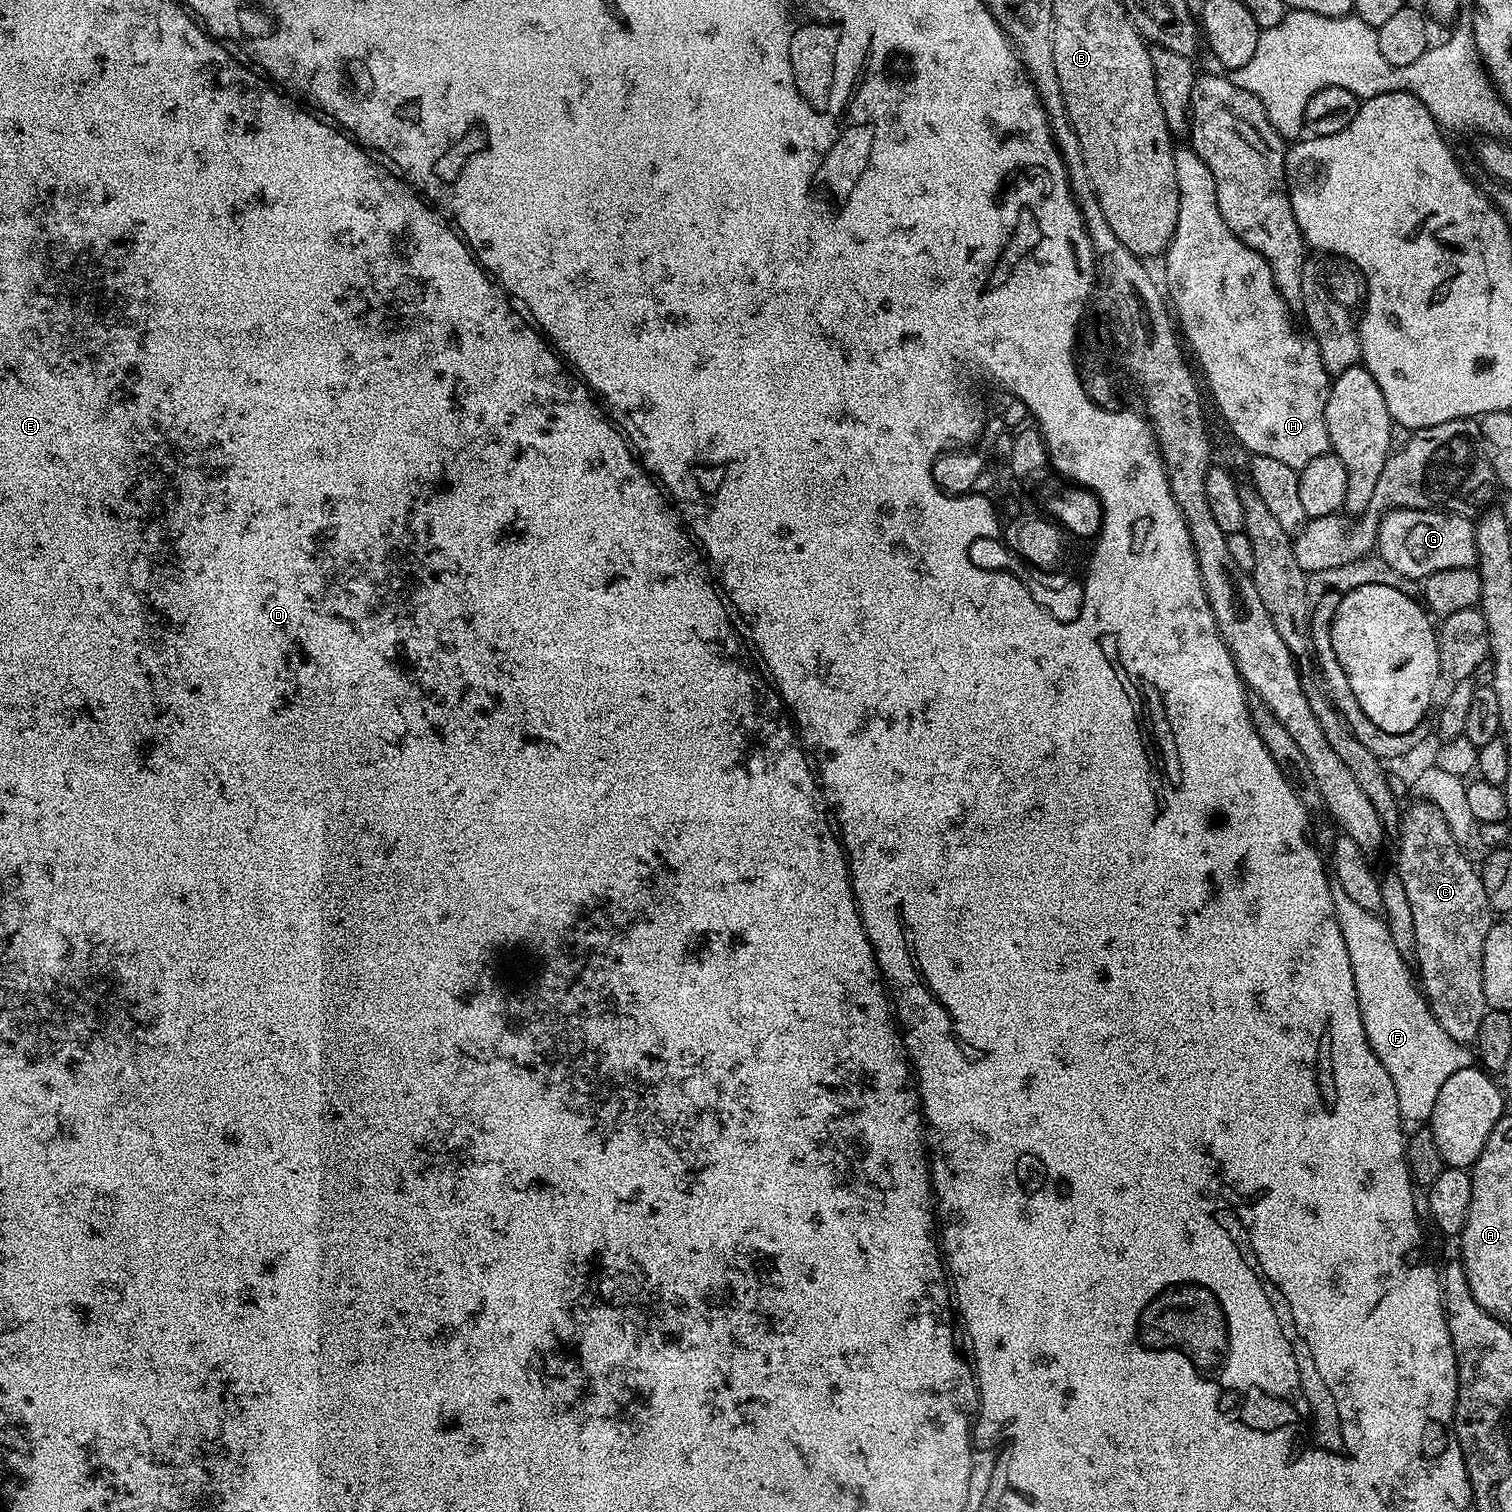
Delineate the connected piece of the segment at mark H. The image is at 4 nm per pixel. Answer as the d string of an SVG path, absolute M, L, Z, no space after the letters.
M1177 147L1175 153L1180 191L1178 226L1162 261L1166 296L1178 317L1179 331L1190 352L1192 347L1198 368L1200 363L1201 370L1208 375L1212 400L1229 430L1236 435L1233 436L1235 443L1252 456L1278 458L1278 462L1286 462L1291 468L1304 468L1306 462L1329 451L1324 411L1330 377L1322 366L1318 346L1307 331L1292 328L1293 309L1282 298L1266 258L1246 246L1246 242L1239 240L1230 226L1226 226L1219 213L1210 166L1206 166L1204 159L1191 147Z

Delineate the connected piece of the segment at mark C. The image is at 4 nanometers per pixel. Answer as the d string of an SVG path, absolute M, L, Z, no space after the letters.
M1425 802L1415 803L1403 809L1398 824L1400 853L1397 854L1394 863L1394 868L1400 872L1402 883L1406 886L1414 918L1414 931L1417 935L1414 964L1418 969L1422 991L1438 1026L1442 1026L1442 1030L1450 1034L1455 1044L1468 1046L1475 1041L1478 1026L1482 1026L1482 1018L1490 1010L1486 994L1482 990L1482 946L1486 943L1486 934L1490 934L1494 913L1486 898L1486 890L1482 886L1477 865L1472 865L1468 861L1468 852L1454 840L1446 819L1434 805Z

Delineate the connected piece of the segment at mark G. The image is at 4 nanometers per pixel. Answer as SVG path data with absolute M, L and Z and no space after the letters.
M1394 508L1381 517L1376 552L1398 574L1419 581L1438 570L1473 567L1477 556L1474 528L1469 517L1456 513Z

